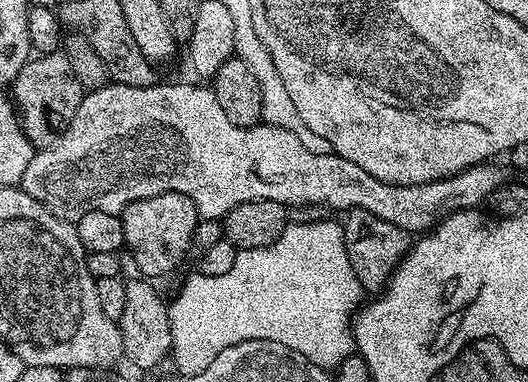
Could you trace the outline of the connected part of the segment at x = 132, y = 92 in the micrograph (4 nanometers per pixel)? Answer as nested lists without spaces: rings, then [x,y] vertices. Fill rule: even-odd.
[[[110,81],[105,86],[87,90],[82,97],[82,107],[76,109],[76,117],[72,117],[72,125],[68,125],[65,133],[50,147],[35,150],[28,169],[24,169],[24,177],[20,184],[22,190],[28,193],[28,197],[40,201],[40,205],[44,205],[56,217],[67,221],[77,221],[80,217],[84,217],[84,213],[89,211],[121,215],[122,210],[132,201],[156,197],[160,193],[171,191],[172,193],[187,195],[192,201],[192,205],[196,205],[198,214],[203,219],[221,220],[232,209],[236,209],[236,205],[244,205],[248,201],[271,199],[277,203],[283,203],[287,209],[306,209],[309,207],[323,209],[322,207],[331,207],[332,210],[339,211],[339,213],[367,211],[368,213],[376,213],[376,217],[380,217],[383,221],[388,221],[392,225],[400,225],[400,229],[405,231],[425,233],[430,228],[435,227],[439,219],[450,215],[454,211],[481,208],[489,200],[492,189],[496,189],[504,181],[504,175],[502,175],[501,169],[497,167],[497,162],[487,161],[478,164],[476,167],[469,167],[467,171],[461,171],[455,175],[450,175],[446,179],[437,179],[431,183],[421,183],[420,185],[385,183],[376,177],[372,177],[372,173],[360,169],[360,165],[352,165],[352,161],[348,161],[344,157],[327,153],[325,150],[309,151],[304,145],[304,141],[300,141],[300,137],[296,137],[296,133],[292,133],[283,127],[271,127],[269,125],[241,127],[240,125],[232,125],[232,121],[228,121],[224,109],[220,109],[220,101],[216,101],[216,93],[213,89],[206,85],[199,85],[197,82],[194,83],[162,83],[162,81],[156,81],[150,87],[137,87],[136,85],[124,85],[123,83]]]

